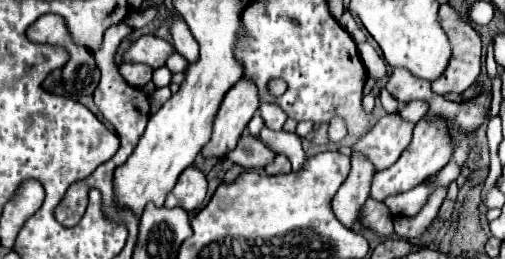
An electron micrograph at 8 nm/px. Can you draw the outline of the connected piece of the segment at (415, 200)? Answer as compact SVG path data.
M420 184L420 186L412 188L412 190L408 190L408 192L386 198L384 204L390 208L390 212L394 216L414 216L424 206L430 192L432 192L432 188Z

